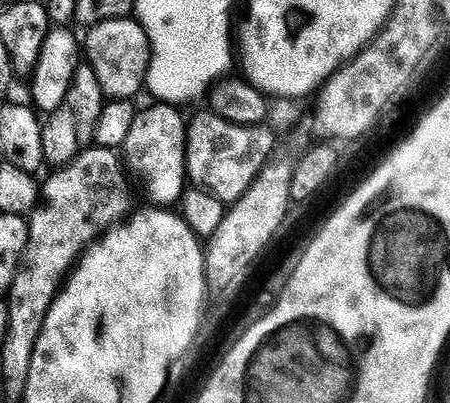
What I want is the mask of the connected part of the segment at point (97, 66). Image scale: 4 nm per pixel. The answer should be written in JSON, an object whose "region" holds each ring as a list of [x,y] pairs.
{"region":[[[133,17],[120,20],[104,20],[104,24],[89,27],[84,34],[84,58],[96,72],[96,80],[100,80],[103,95],[110,100],[134,100],[138,93],[143,93],[146,85],[146,73],[150,67],[150,41],[144,28]]]}

